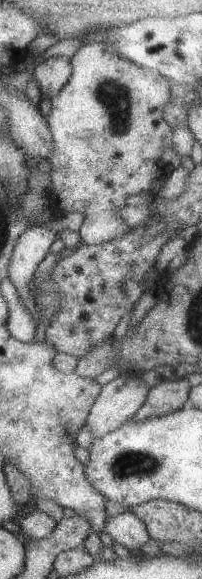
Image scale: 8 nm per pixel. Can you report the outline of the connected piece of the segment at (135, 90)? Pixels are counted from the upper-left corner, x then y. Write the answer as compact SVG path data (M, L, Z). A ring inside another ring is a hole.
M91 43L79 47L70 59L71 73L68 82L53 96L50 97L50 112L45 118L49 126L49 132L53 140L53 153L49 156L47 163L51 173L48 172L50 182L52 183L52 194L56 199L56 208L65 214L67 212L80 212L83 216L83 221L79 227L79 240L84 245L99 245L100 243L108 242L113 238L120 238L132 232L124 220L112 211L114 206L124 204L124 199L131 194L139 192L148 192L154 180L165 177L167 167L160 159L160 154L164 148L170 147L172 127L164 120L163 106L169 100L169 79L158 74L156 71L141 67L135 62L130 62L127 58L122 58L116 54L116 50L108 43Z

